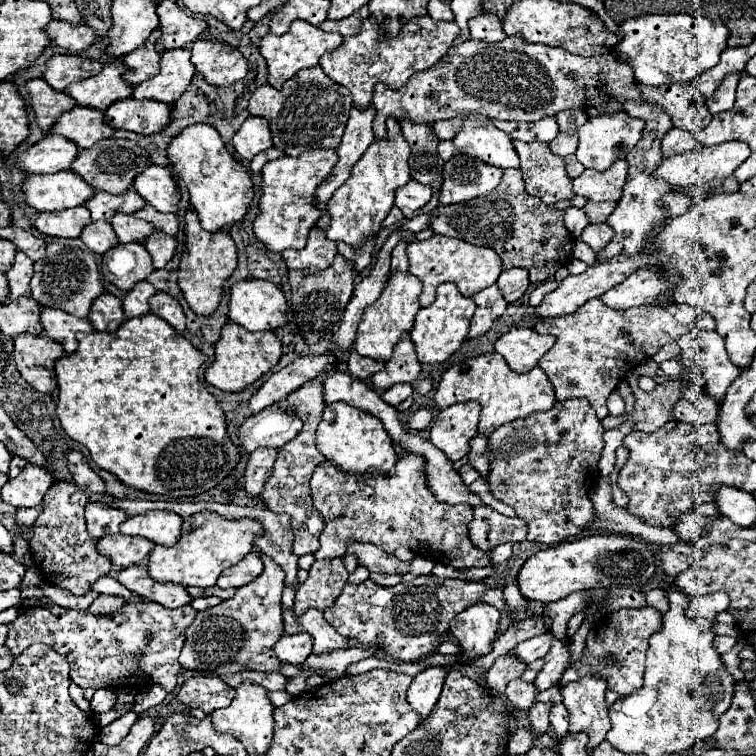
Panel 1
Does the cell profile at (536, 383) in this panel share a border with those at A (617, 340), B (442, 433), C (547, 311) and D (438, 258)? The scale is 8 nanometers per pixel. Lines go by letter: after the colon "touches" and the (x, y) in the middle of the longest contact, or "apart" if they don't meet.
A: touches (549, 380)
B: touches (466, 401)
C: apart
D: apart

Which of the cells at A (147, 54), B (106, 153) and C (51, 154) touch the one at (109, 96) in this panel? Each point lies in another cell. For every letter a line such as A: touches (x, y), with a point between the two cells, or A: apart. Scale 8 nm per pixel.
A: touches (124, 72)
B: apart
C: apart

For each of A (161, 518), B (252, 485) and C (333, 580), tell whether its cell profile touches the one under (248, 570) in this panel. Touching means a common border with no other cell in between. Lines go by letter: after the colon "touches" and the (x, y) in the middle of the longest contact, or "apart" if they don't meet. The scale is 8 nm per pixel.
A: apart
B: apart
C: apart

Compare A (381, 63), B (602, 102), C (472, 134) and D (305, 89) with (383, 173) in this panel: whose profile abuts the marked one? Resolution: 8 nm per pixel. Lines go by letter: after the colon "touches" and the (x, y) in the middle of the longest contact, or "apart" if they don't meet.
A: apart
B: touches (386, 127)
C: apart
D: apart

